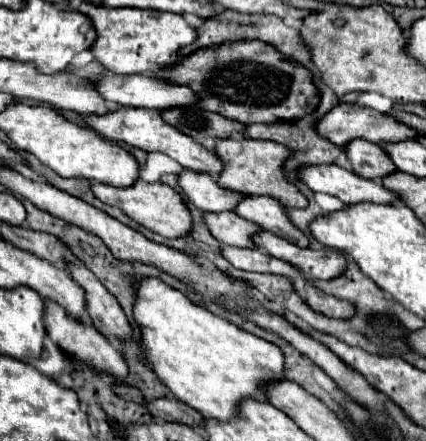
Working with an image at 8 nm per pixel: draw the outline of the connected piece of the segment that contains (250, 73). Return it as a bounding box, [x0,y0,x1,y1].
[161,41,319,123]

